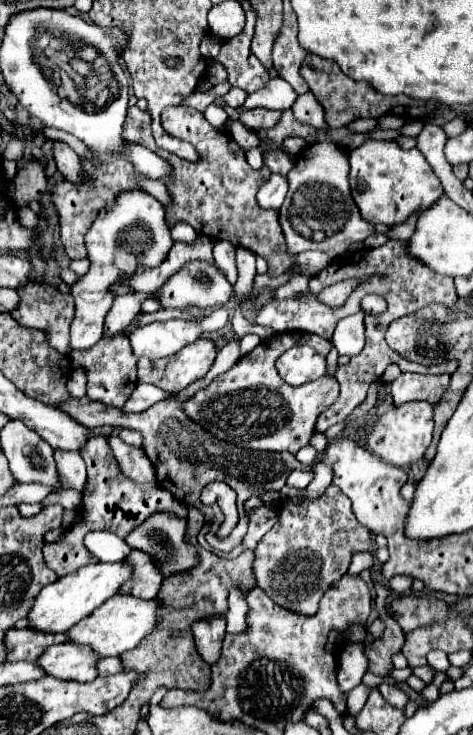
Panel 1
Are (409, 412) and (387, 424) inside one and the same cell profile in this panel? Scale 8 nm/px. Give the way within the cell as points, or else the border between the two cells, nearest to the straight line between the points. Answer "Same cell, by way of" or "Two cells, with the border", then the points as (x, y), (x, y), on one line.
Same cell, by way of (402, 422)

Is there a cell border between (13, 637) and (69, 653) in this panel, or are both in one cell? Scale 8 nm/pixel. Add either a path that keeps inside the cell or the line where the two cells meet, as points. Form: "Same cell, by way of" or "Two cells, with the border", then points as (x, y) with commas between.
Two cells, with the border (37, 662), (37, 660), (41, 657), (41, 654), (44, 654), (44, 651), (46, 649), (49, 649), (52, 645), (59, 645), (62, 643), (71, 642)

